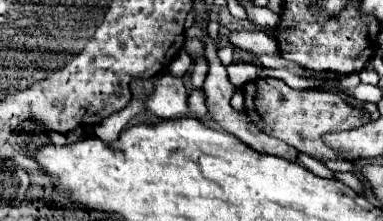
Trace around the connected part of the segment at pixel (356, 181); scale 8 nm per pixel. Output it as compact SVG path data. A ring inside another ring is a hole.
M334 172L334 176L337 180L349 186L358 193L360 193L363 190L362 180L354 173Z

